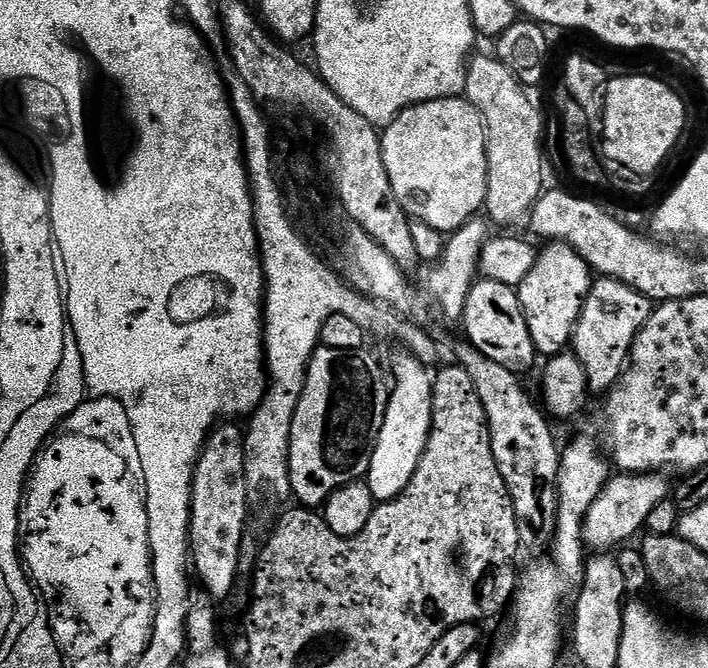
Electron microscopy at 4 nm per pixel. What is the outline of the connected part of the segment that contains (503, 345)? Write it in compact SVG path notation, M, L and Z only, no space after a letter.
M477 279L466 298L463 324L473 339L471 341L481 349L491 350L493 353L505 352L508 356L533 355L532 335L520 301L520 293L511 284L503 284L501 280Z

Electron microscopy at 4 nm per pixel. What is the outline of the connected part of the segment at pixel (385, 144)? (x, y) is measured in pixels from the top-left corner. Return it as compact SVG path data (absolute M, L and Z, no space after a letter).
M447 96L441 100L424 100L421 104L412 104L409 108L405 108L392 119L387 128L383 129L382 154L386 158L386 168L390 170L390 180L394 182L395 193L404 203L404 209L408 211L409 216L426 221L440 233L451 234L458 231L467 220L473 219L479 213L476 211L484 208L484 199L488 193L488 138L484 130L484 117L471 100L460 96Z

